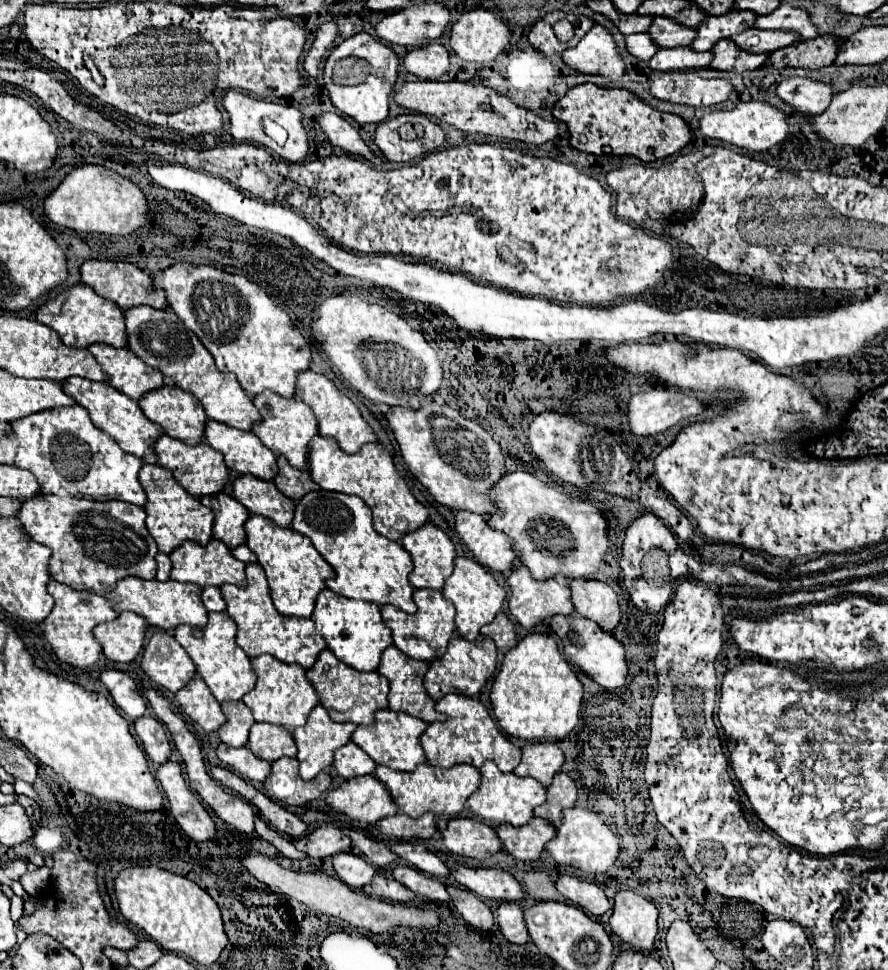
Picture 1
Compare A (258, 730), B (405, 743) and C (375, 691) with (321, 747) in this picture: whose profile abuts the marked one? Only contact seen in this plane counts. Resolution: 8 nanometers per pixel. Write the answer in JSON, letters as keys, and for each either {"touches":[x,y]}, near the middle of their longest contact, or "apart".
{"A":{"touches":[295,743]},"B":{"touches":[353,732]},"C":{"touches":[331,717]}}

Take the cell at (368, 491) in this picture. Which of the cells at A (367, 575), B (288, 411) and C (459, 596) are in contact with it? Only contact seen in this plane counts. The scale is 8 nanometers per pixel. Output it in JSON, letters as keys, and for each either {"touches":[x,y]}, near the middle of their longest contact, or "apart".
{"A":{"touches":[368,506]},"B":{"touches":[309,450]},"C":"apart"}

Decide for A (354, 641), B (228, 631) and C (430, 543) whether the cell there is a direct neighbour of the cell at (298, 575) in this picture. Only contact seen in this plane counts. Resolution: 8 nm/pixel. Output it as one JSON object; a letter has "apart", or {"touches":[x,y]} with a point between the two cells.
{"A":{"touches":[315,602]},"B":"apart","C":"apart"}

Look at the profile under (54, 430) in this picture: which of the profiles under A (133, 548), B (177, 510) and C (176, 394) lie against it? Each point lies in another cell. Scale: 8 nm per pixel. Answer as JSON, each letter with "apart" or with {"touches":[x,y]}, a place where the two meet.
{"A":{"touches":[94,499]},"B":{"touches":[141,485]},"C":"apart"}

